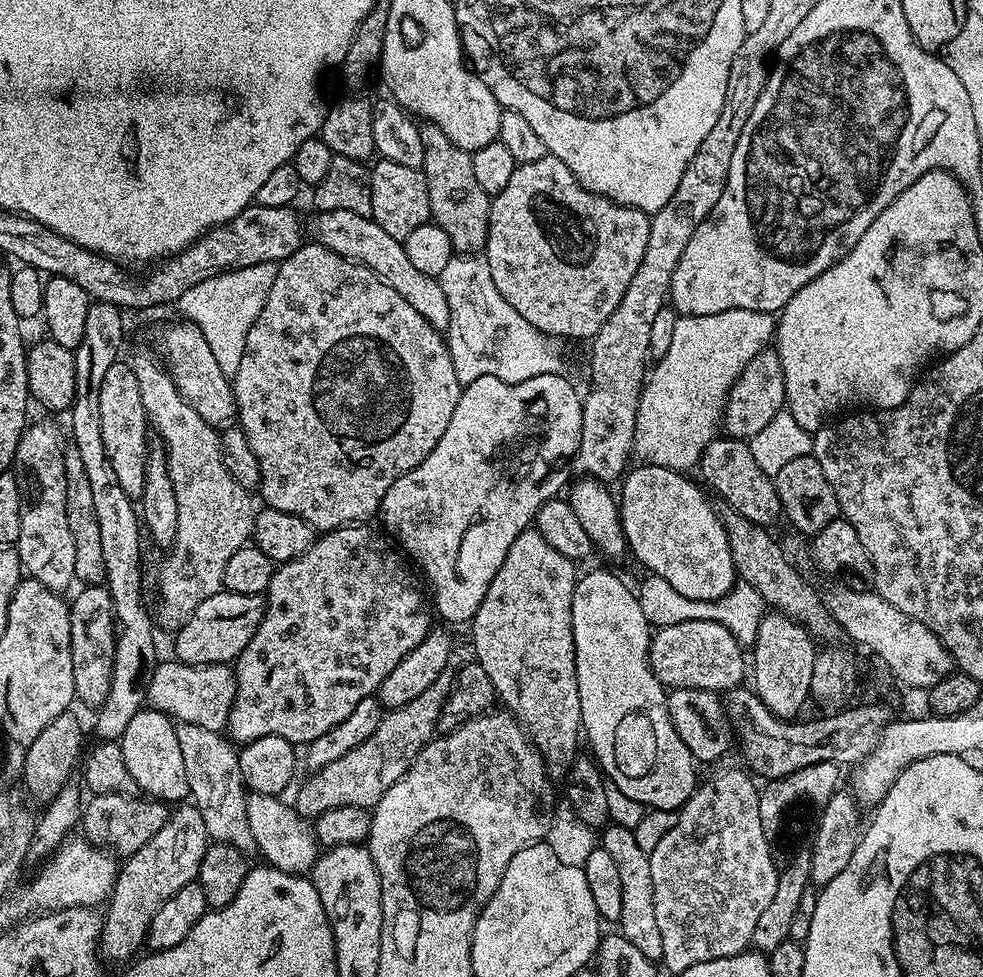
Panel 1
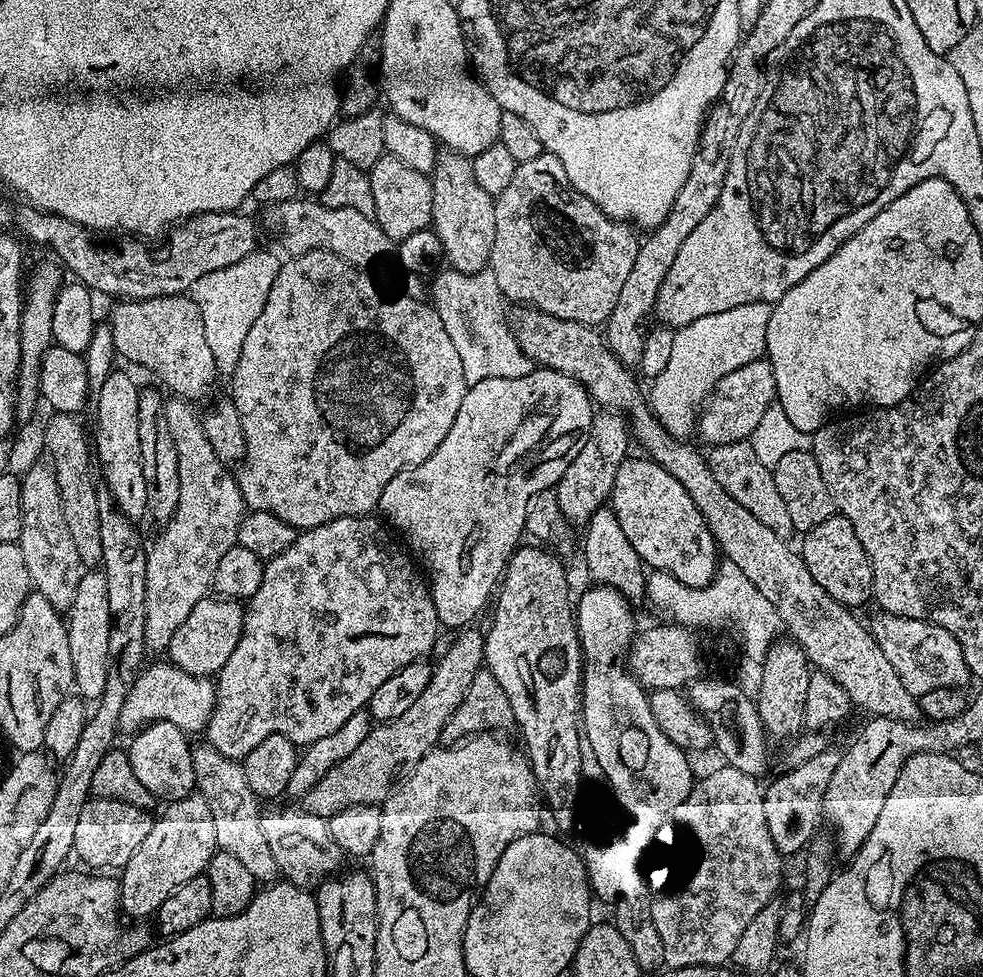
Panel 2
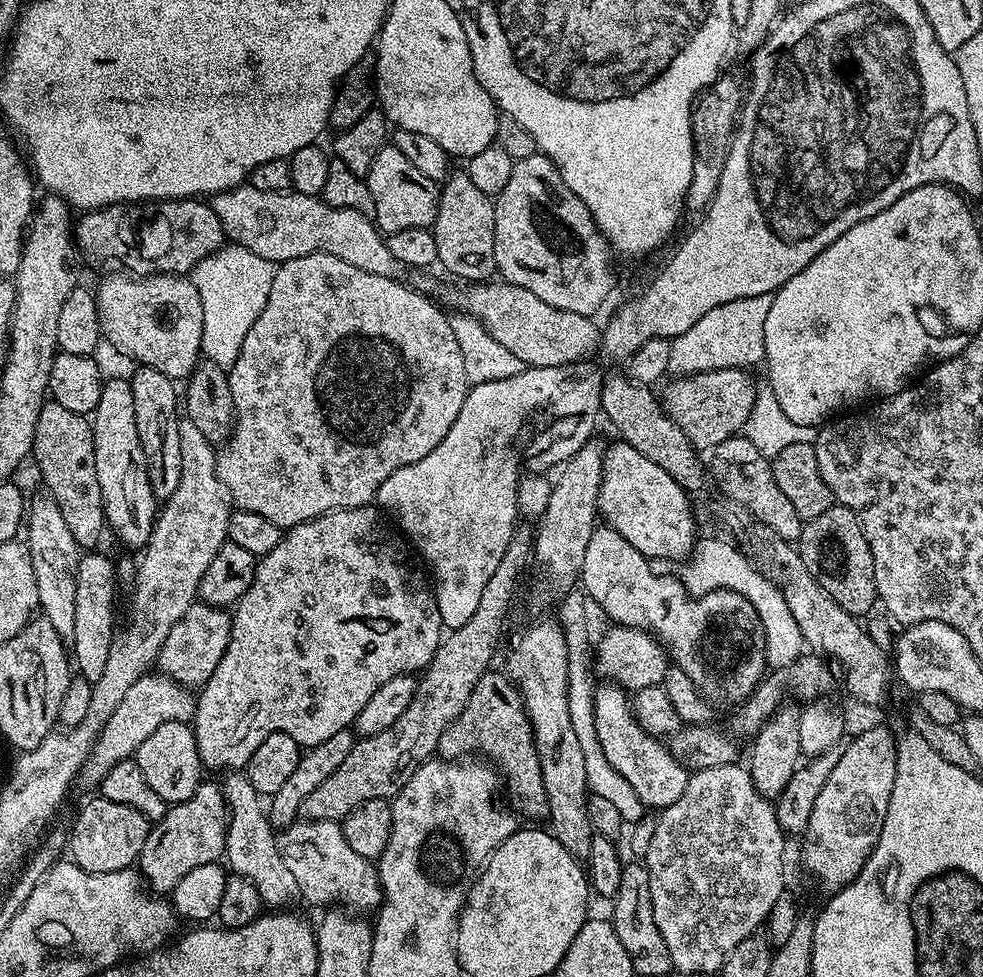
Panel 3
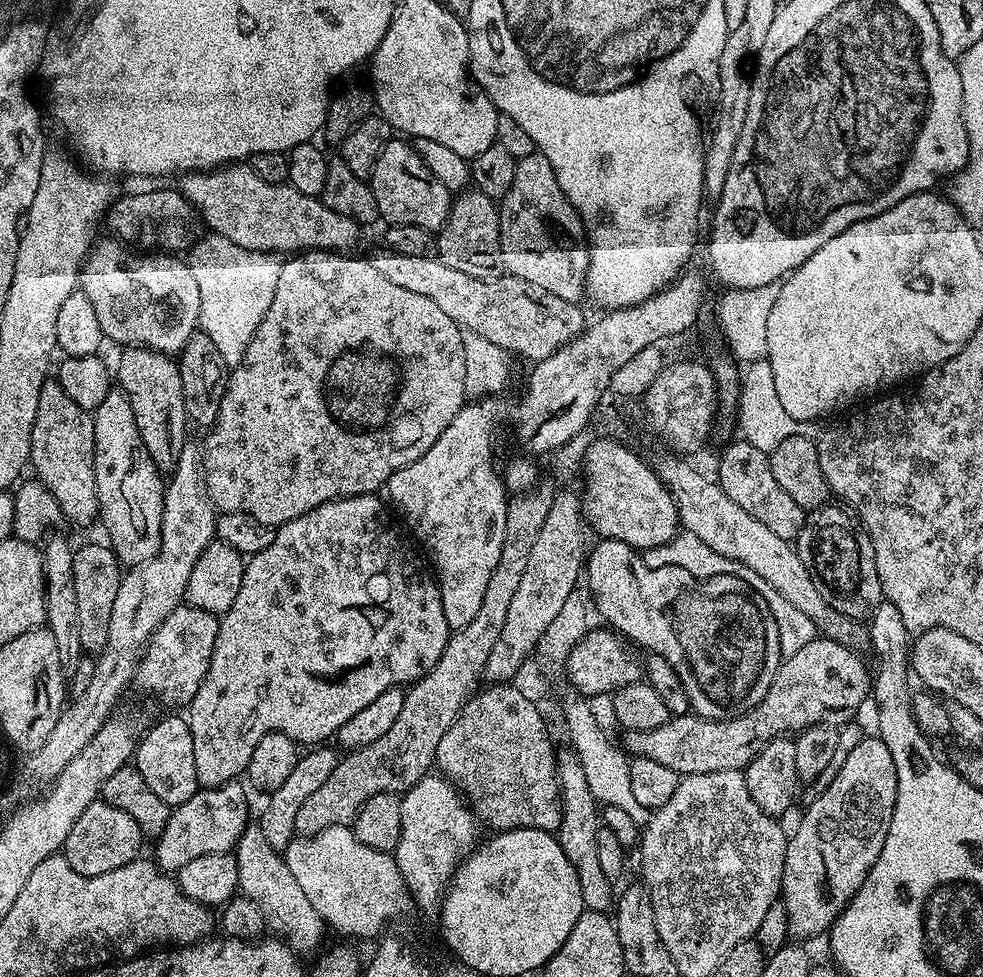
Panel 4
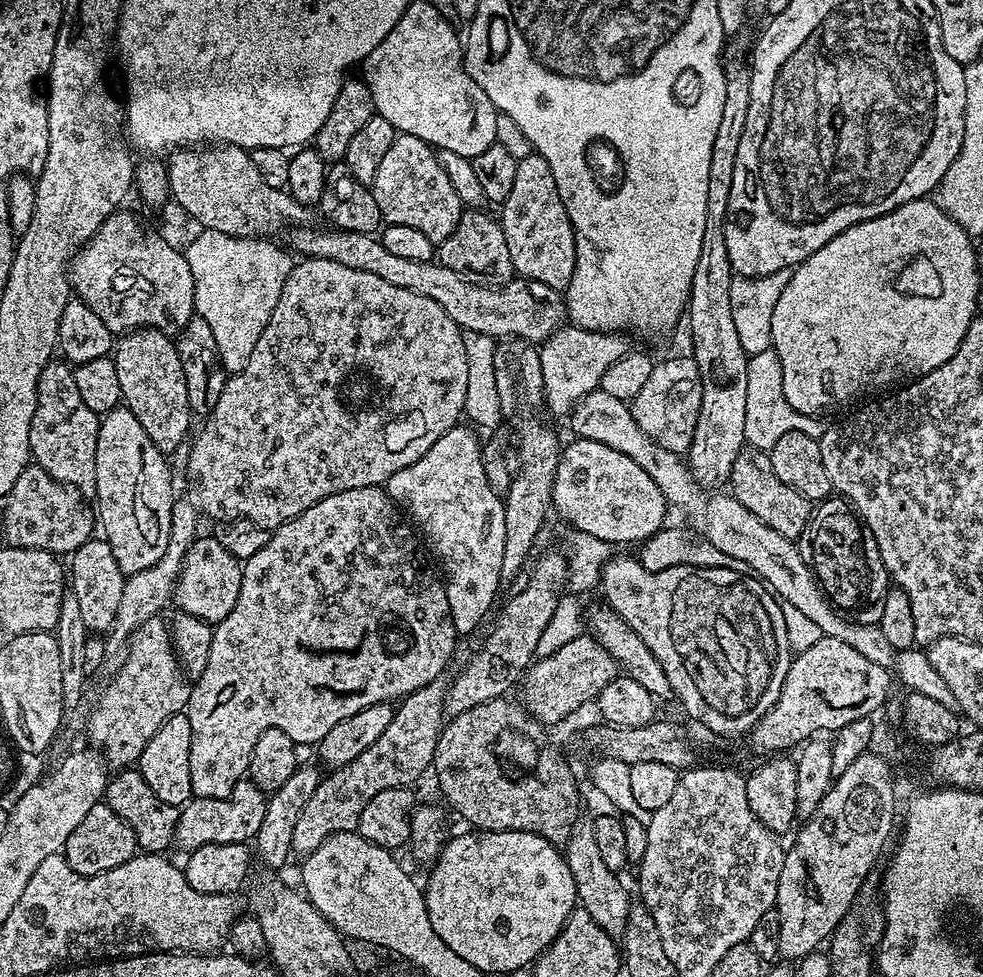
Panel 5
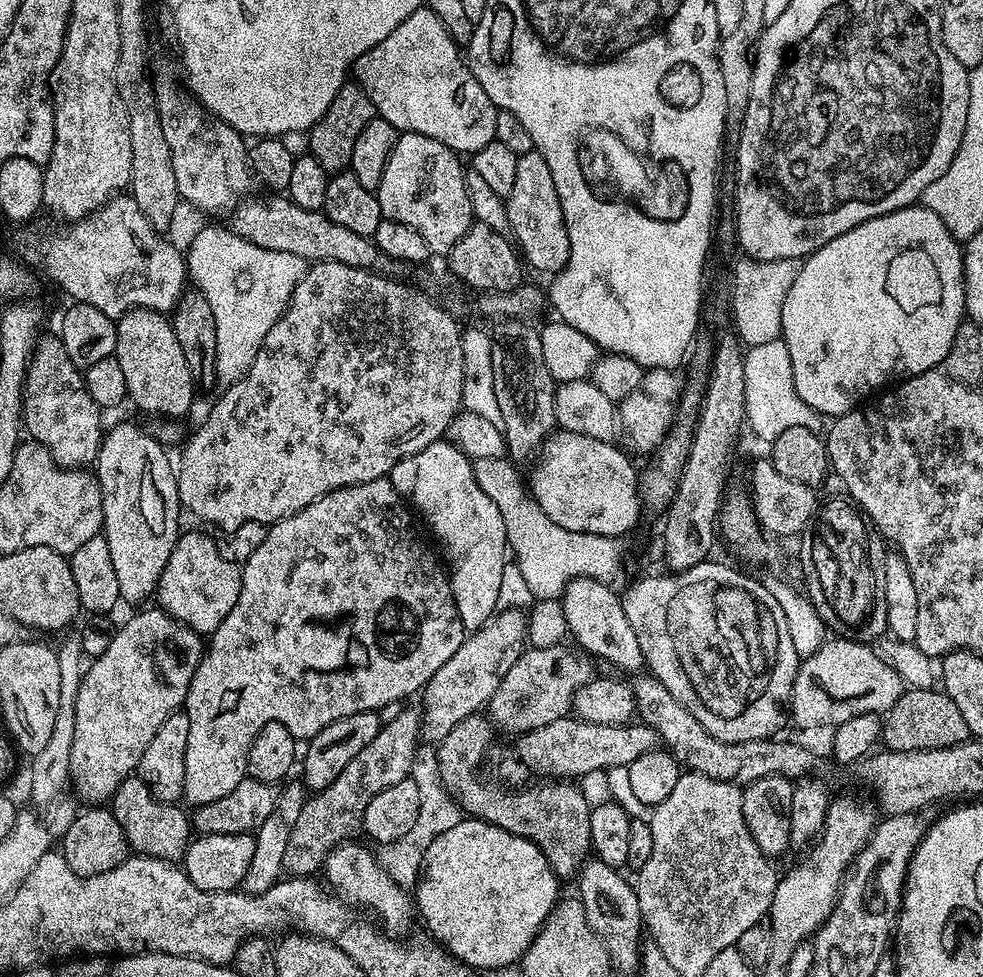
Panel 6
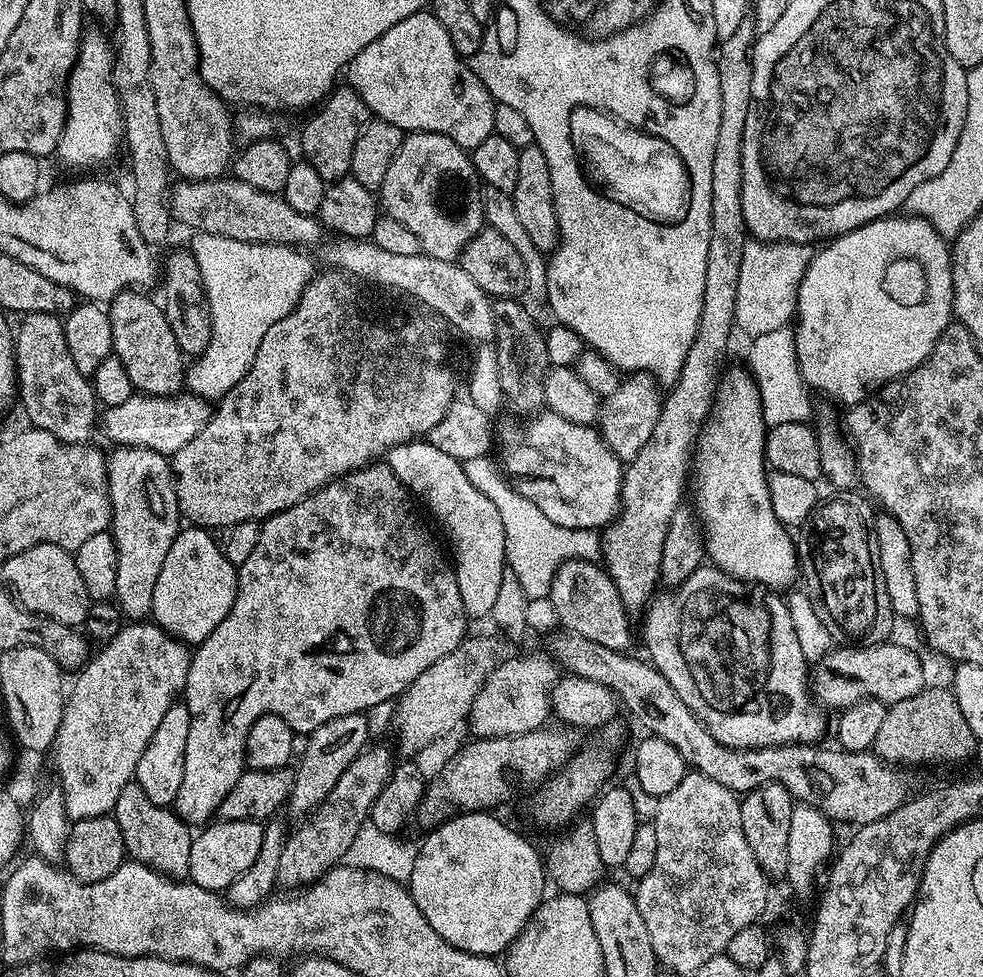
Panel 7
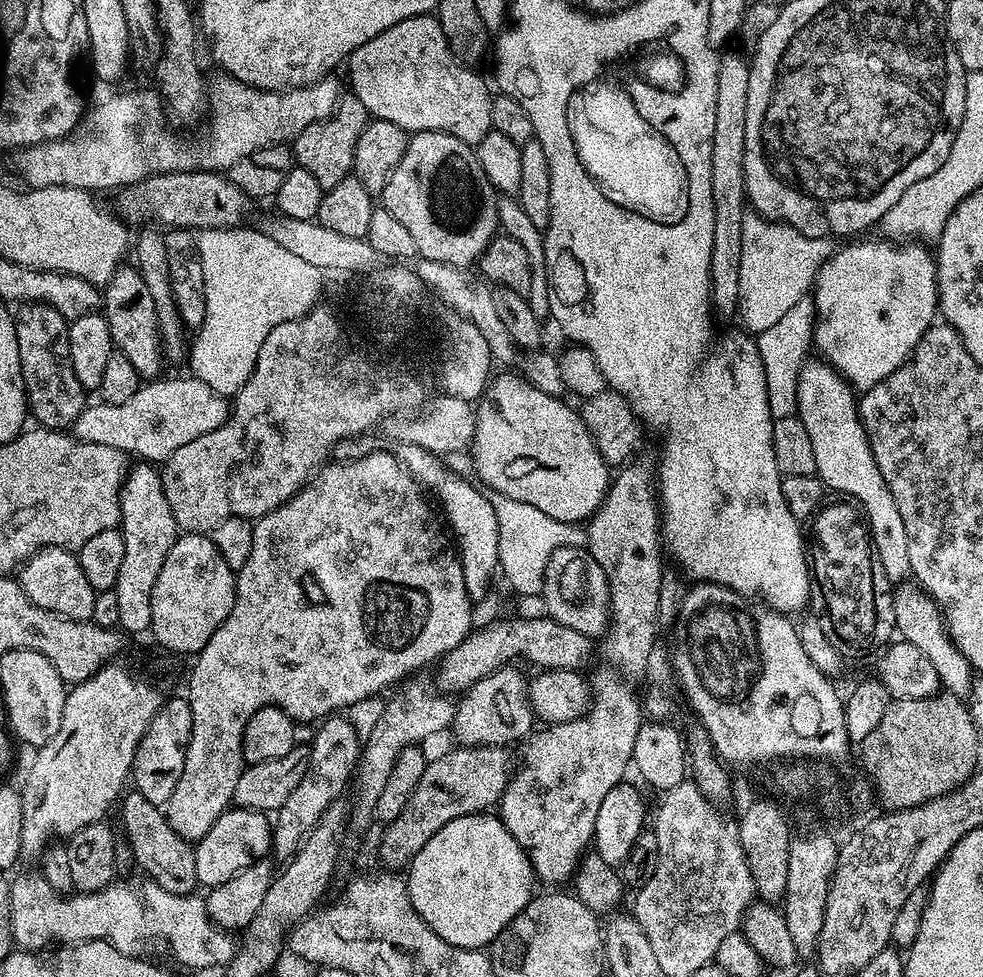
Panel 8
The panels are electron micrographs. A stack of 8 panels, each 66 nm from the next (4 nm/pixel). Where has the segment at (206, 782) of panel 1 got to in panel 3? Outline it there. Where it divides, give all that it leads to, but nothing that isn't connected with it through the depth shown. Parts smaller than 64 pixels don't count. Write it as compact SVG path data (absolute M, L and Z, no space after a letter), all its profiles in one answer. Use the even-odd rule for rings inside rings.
M236 770L222 783L222 791L228 806L228 825L225 834L224 856L228 860L227 867L235 875L246 878L254 890L258 890L261 901L269 909L280 910L292 899L300 896L298 882L290 875L286 862L282 862L282 854L278 854L276 845L277 833L268 820L268 813L262 807L261 797L254 790L254 786L248 781L243 771ZM232 867L232 868L231 868Z

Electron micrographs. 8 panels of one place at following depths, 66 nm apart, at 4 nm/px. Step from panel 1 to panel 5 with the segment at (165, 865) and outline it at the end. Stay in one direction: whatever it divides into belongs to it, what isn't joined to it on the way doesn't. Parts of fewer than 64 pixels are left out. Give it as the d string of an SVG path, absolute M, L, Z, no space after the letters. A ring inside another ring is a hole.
M247 778L239 780L226 798L193 798L180 808L175 843L185 850L211 844L248 844L255 841L267 805L268 796Z

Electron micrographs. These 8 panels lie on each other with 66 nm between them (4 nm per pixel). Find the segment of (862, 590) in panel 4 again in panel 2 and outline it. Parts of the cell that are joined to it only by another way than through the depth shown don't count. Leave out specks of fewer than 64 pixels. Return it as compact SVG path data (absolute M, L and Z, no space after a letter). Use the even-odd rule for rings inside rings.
M839 514L826 518L826 522L818 522L818 526L803 533L804 548L802 555L810 574L814 574L814 582L830 594L838 603L846 608L860 610L867 600L873 599L872 594L872 567L870 558L858 542L858 534L854 534L854 526Z

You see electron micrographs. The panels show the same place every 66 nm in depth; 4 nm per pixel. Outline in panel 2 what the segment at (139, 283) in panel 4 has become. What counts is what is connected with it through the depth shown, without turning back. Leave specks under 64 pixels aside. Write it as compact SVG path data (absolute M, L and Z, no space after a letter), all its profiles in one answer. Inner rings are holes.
M191 295L163 296L149 300L124 300L112 308L110 323L117 353L132 364L153 372L177 397L197 402L218 380L214 354L206 342L200 305Z

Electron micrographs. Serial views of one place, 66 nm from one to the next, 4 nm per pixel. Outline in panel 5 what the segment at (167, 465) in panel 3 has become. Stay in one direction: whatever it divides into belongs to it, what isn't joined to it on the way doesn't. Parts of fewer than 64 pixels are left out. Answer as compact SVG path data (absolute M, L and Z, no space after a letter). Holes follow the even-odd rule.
M156 328L133 329L117 341L112 357L124 406L134 414L160 452L171 454L185 438L194 416L189 409L186 376L175 341Z

